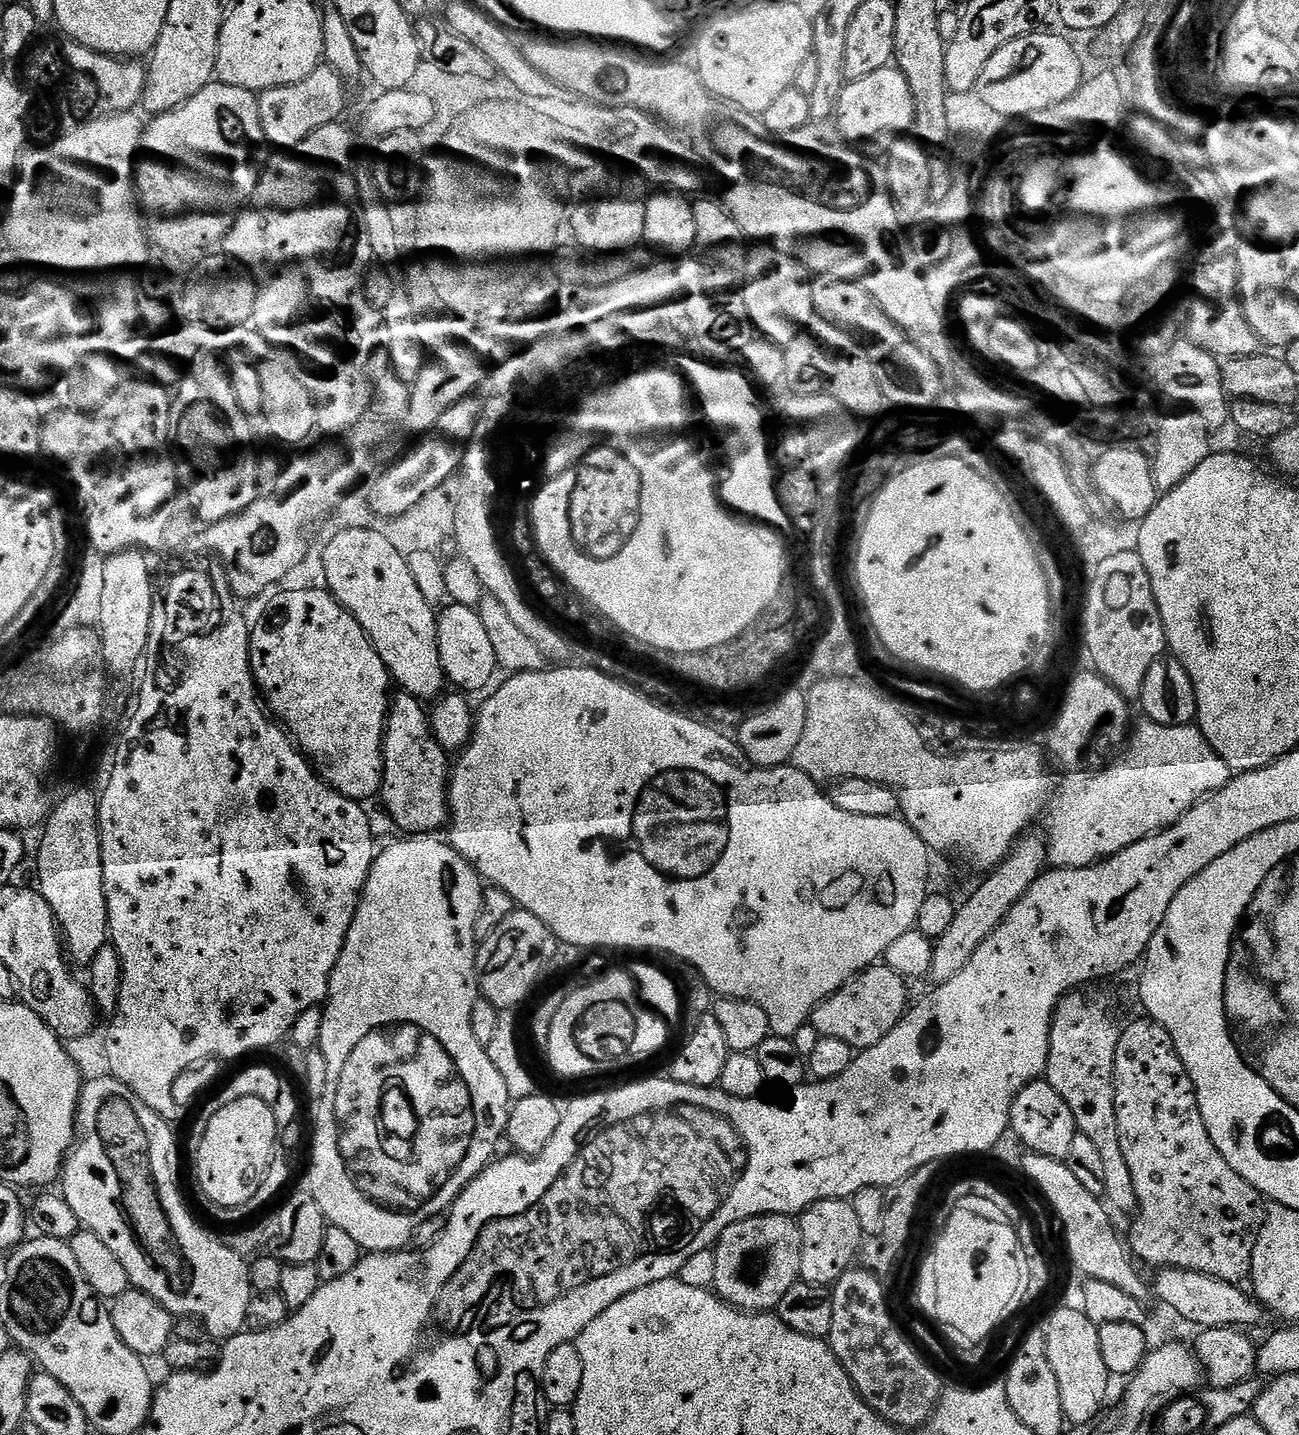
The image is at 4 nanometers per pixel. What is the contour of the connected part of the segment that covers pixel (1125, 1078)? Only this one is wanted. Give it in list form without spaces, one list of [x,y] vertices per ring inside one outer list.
[[[1143,1019],[1134,1021],[1129,1028],[1125,1027],[1121,1031],[1118,1038],[1118,1050],[1114,1054],[1114,1074],[1112,1075],[1114,1106],[1118,1114],[1118,1138],[1122,1142],[1122,1158],[1126,1158],[1126,1166],[1130,1166],[1130,1178],[1134,1178],[1134,1190],[1138,1205],[1134,1212],[1136,1221],[1133,1222],[1128,1236],[1126,1235],[1127,1247],[1139,1263],[1141,1260],[1144,1264],[1153,1264],[1153,1269],[1156,1270],[1185,1268],[1225,1280],[1231,1284],[1240,1284],[1249,1279],[1252,1270],[1252,1255],[1260,1228],[1264,1224],[1266,1201],[1258,1190],[1254,1190],[1254,1186],[1250,1186],[1250,1182],[1246,1182],[1246,1178],[1242,1178],[1242,1174],[1238,1174],[1238,1170],[1234,1170],[1234,1166],[1230,1166],[1230,1162],[1226,1162],[1226,1158],[1222,1158],[1222,1154],[1218,1154],[1218,1150],[1210,1138],[1210,1130],[1206,1130],[1206,1122],[1202,1122],[1202,1114],[1196,1101],[1196,1091],[1192,1085],[1192,1079],[1182,1066],[1182,1058],[1178,1058],[1178,1054],[1174,1050],[1174,1042],[1170,1038],[1170,1034],[1166,1034],[1164,1027],[1156,1023],[1155,1020]]]

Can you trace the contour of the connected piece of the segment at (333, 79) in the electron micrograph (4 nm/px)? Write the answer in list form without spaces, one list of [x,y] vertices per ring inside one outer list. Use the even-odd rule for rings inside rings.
[[[321,66],[315,68],[302,82],[294,82],[290,86],[278,86],[258,96],[258,118],[262,118],[262,134],[269,145],[273,144],[276,150],[291,150],[298,142],[306,139],[311,132],[327,124],[335,124],[341,119],[344,112],[344,91],[346,85],[332,68]]]

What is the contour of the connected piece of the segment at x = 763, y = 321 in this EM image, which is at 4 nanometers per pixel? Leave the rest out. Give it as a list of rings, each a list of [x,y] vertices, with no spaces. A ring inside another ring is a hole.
[[[768,242],[753,248],[756,249],[753,252],[751,249],[747,253],[746,263],[742,268],[742,271],[748,275],[744,280],[744,288],[742,287],[742,295],[746,302],[746,314],[750,314],[753,329],[763,339],[772,340],[783,346],[790,343],[805,326],[811,324],[816,316],[814,294],[812,293],[814,276],[806,266],[802,266],[802,262],[798,262],[790,254],[786,254],[782,248],[777,248]]]

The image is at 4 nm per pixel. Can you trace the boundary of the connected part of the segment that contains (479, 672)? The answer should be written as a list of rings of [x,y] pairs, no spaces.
[[[453,602],[445,605],[437,613],[436,637],[445,679],[458,687],[455,689],[473,694],[486,687],[497,674],[498,667],[489,635],[473,607]]]

